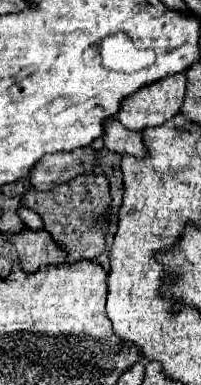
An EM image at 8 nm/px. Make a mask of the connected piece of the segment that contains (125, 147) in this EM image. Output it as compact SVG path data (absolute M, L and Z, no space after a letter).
M109 120L105 124L103 142L105 142L105 148L109 152L121 154L121 156L137 156L137 158L141 158L141 156L147 154L147 148L143 144L143 136L135 134L135 132L129 132L127 128L123 128L119 124L119 120Z

